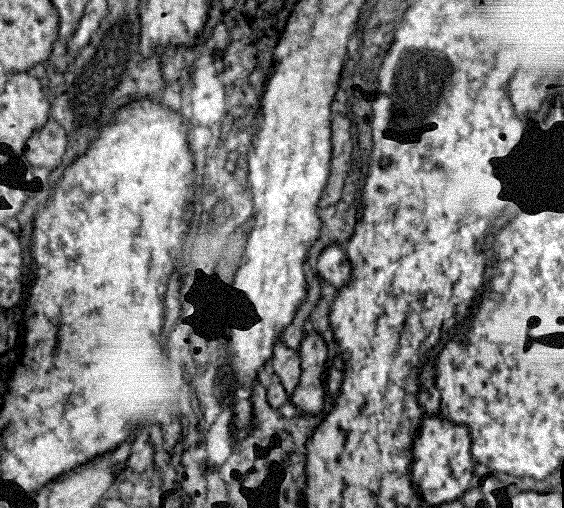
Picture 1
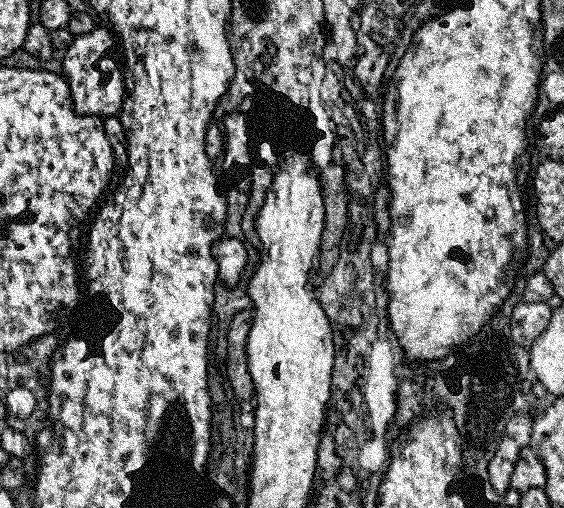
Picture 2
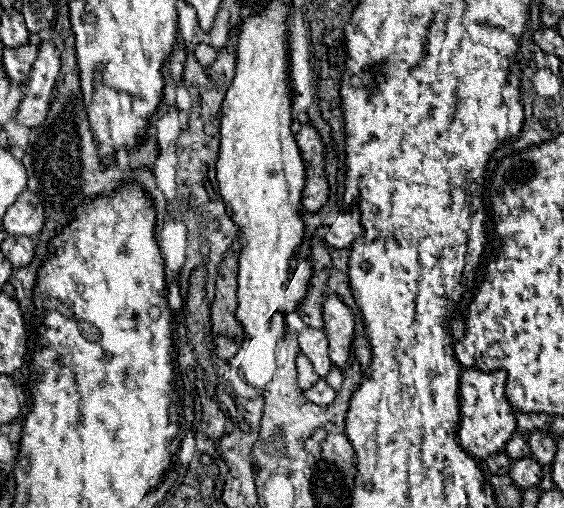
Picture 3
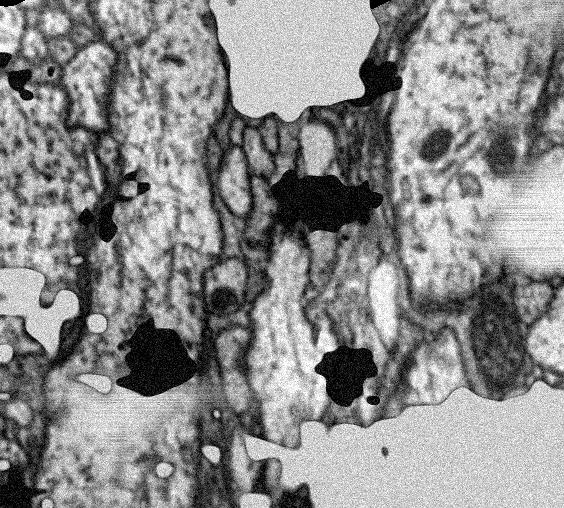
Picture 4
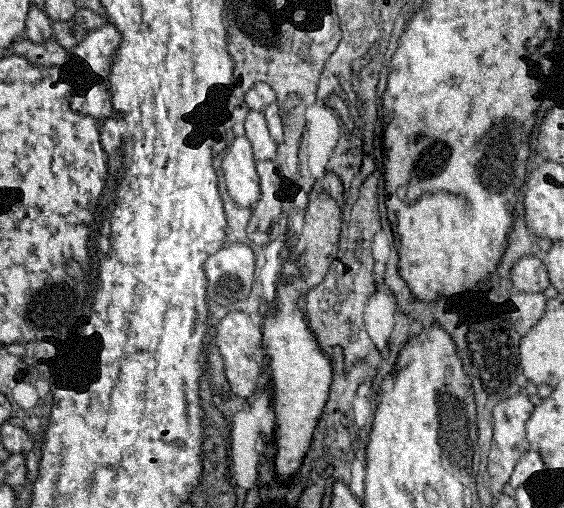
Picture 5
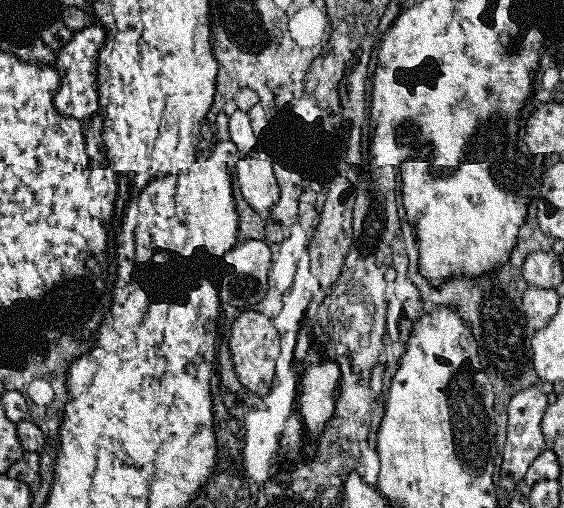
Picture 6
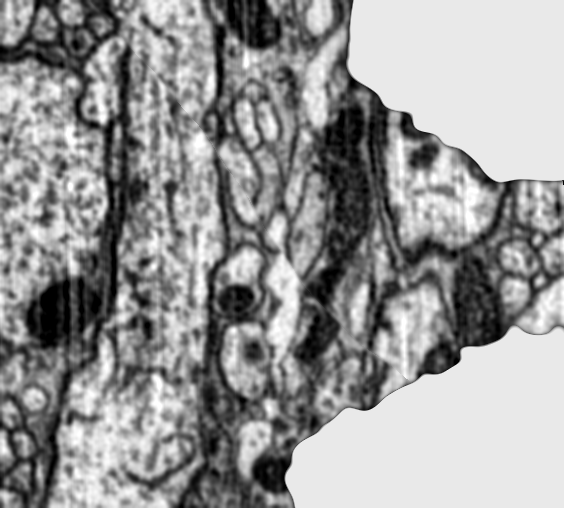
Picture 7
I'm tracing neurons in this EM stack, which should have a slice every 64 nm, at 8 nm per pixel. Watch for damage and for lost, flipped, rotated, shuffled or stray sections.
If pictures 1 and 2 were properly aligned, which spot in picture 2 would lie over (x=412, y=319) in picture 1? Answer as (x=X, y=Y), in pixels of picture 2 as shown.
(x=144, y=209)

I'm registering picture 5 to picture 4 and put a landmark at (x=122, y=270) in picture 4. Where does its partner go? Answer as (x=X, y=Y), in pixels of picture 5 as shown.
(x=126, y=256)

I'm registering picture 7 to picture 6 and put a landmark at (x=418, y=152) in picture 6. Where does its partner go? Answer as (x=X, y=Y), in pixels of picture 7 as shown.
(x=425, y=143)

